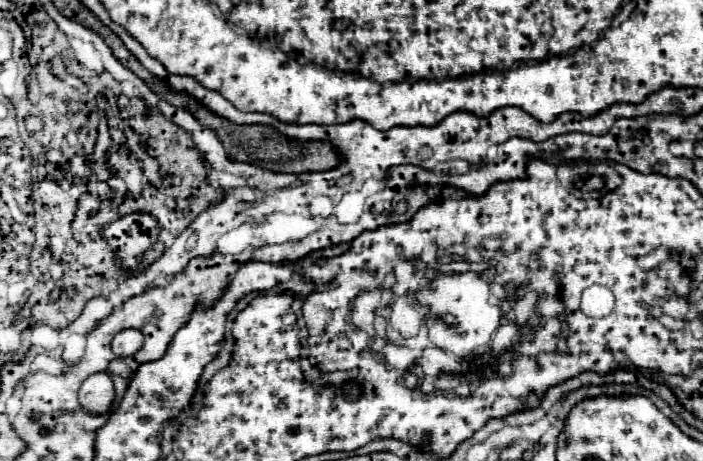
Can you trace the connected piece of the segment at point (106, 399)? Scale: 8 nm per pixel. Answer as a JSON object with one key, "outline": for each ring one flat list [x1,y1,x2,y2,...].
{"outline":[[96,372,80,388,80,406,92,414,106,414,114,402,114,382,108,372]]}

